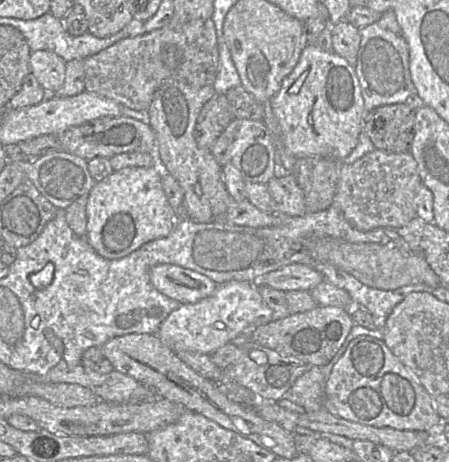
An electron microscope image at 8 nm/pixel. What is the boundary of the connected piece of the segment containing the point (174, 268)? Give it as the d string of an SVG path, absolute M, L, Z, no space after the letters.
M158 264L150 270L152 285L181 304L196 303L210 295L218 285L209 277L175 264Z

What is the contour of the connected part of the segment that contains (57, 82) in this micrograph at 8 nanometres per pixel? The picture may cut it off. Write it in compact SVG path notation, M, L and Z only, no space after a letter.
M36 50L30 54L30 72L48 95L54 95L65 79L66 61L50 50Z

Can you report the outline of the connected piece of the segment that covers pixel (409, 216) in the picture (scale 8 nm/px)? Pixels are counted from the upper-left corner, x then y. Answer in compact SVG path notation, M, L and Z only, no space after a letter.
M374 149L352 164L342 164L334 197L345 219L359 231L403 227L417 217L416 195L422 181L410 152L387 153Z

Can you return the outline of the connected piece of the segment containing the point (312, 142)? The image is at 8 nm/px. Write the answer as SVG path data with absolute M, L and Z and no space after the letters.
M316 44L303 48L297 64L270 102L279 126L279 144L294 157L319 156L342 162L354 150L363 131L365 104L354 67L335 52L324 51Z

